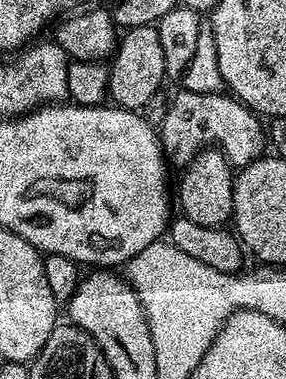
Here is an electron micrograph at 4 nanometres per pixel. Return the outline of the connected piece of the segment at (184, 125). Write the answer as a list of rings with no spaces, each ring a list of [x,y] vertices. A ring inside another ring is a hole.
[[[179,90],[176,93],[175,97],[170,97],[165,118],[157,128],[159,142],[163,146],[166,159],[172,165],[186,166],[198,152],[212,146],[223,153],[223,157],[235,170],[251,164],[264,155],[264,121],[234,96],[222,91],[197,94]]]

